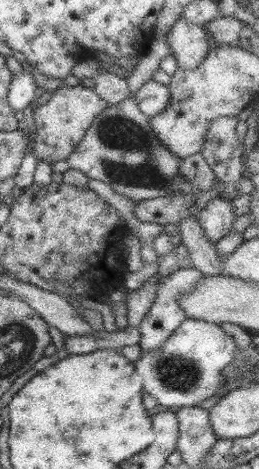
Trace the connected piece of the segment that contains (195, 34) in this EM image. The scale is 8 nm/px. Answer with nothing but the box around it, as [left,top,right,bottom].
[165,19,213,69]

